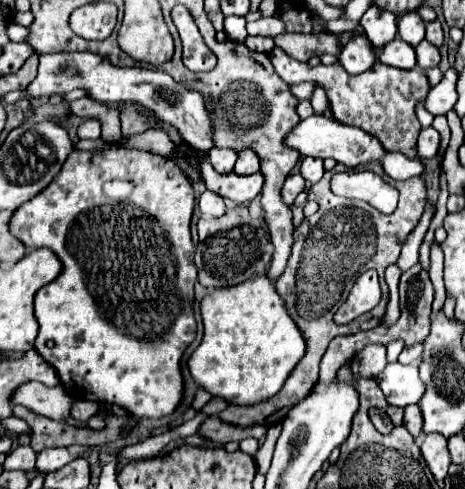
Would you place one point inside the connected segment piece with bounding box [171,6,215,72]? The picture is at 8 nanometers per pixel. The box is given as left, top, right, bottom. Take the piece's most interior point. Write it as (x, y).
(197, 57)

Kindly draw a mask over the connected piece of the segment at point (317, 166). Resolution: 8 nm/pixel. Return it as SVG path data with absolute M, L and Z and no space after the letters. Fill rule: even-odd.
M303 158L303 162L301 162L301 176L307 182L311 182L311 184L319 182L323 172L325 172L323 170L323 160L319 160L319 158Z

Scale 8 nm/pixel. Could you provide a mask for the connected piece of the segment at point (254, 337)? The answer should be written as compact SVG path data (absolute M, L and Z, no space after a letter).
M265 276L247 280L233 288L209 290L209 294L201 300L201 318L205 334L199 348L187 360L189 372L203 390L233 406L253 406L275 396L305 352L299 328L295 328L295 322L287 316L281 296L277 296L275 286Z

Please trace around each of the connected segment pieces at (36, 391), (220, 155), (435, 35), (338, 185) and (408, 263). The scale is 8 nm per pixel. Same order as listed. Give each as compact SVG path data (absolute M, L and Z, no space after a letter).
M25 382L11 394L13 404L21 404L41 416L53 418L53 420L65 420L69 416L73 398L67 394L67 390L59 386L45 386L43 382Z
M211 148L209 150L209 162L221 174L233 172L235 160L237 160L237 152L235 150L229 150L229 148Z
M435 20L435 22L429 22L429 24L427 24L425 38L427 38L433 46L437 46L437 48L443 44L443 28L441 28L439 20Z
M373 172L335 174L331 180L331 190L337 196L365 200L383 214L391 214L399 198L399 192Z
M427 200L419 224L417 224L415 230L409 234L407 242L403 244L401 256L399 256L399 260L397 260L397 266L399 266L401 270L407 270L407 268L411 268L411 266L415 266L415 264L419 262L419 246L421 246L421 242L423 242L423 238L425 238L425 232L427 232L427 228L429 228L433 216L435 216L435 204L433 204L431 200Z

